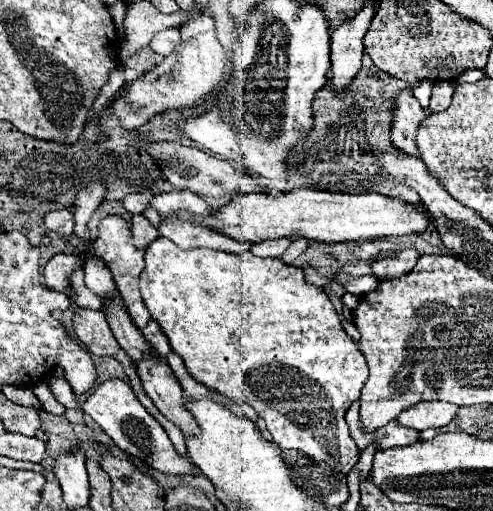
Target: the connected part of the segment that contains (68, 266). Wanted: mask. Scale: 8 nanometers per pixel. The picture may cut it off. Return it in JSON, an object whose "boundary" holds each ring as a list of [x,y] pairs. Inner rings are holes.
{"boundary":[[[66,253],[54,255],[44,267],[46,285],[54,291],[64,291],[64,293],[70,293],[72,297],[76,297],[76,293],[70,285],[70,275],[76,267],[84,267],[82,255],[66,255]]]}

